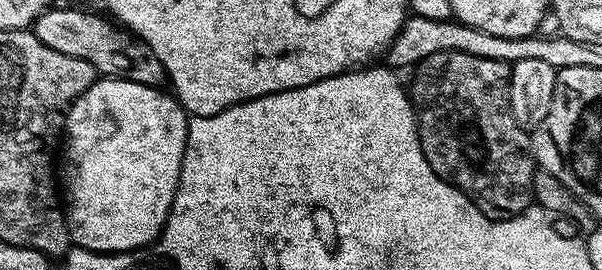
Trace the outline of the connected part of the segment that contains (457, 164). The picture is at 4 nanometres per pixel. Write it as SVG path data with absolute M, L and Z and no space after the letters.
M462 52L431 54L412 69L411 99L417 113L417 133L423 154L448 184L453 184L485 216L493 220L507 220L517 216L534 203L533 174L535 161L531 151L531 136L513 117L509 97L511 68L503 60L479 58Z

